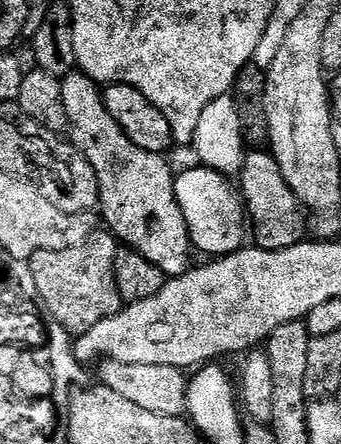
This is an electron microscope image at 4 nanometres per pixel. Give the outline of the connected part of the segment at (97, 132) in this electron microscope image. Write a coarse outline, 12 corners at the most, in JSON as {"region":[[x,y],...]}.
{"region":[[60,79],[70,143],[116,241],[164,277],[193,249],[168,157],[113,122],[100,85]]}

